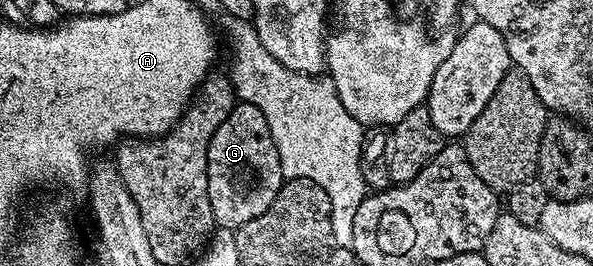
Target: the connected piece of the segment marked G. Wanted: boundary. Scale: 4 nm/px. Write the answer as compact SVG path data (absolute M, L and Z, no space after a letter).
M239 102L231 109L221 128L213 132L207 149L207 179L209 208L213 208L216 227L240 230L249 224L249 220L257 220L257 216L273 204L285 179L269 124L259 108L248 102Z

